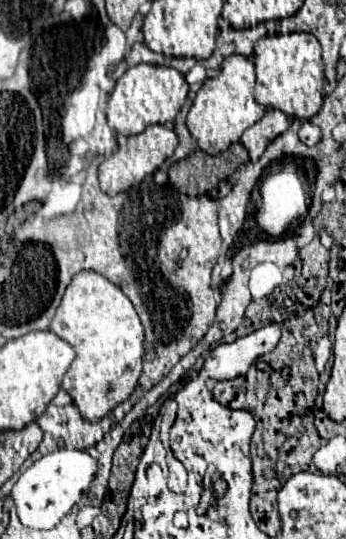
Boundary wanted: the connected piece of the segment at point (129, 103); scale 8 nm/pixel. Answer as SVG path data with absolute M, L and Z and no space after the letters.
M136 64L116 82L108 98L108 124L124 136L140 134L148 124L168 124L180 112L188 96L188 82L184 74L170 66L156 64Z

